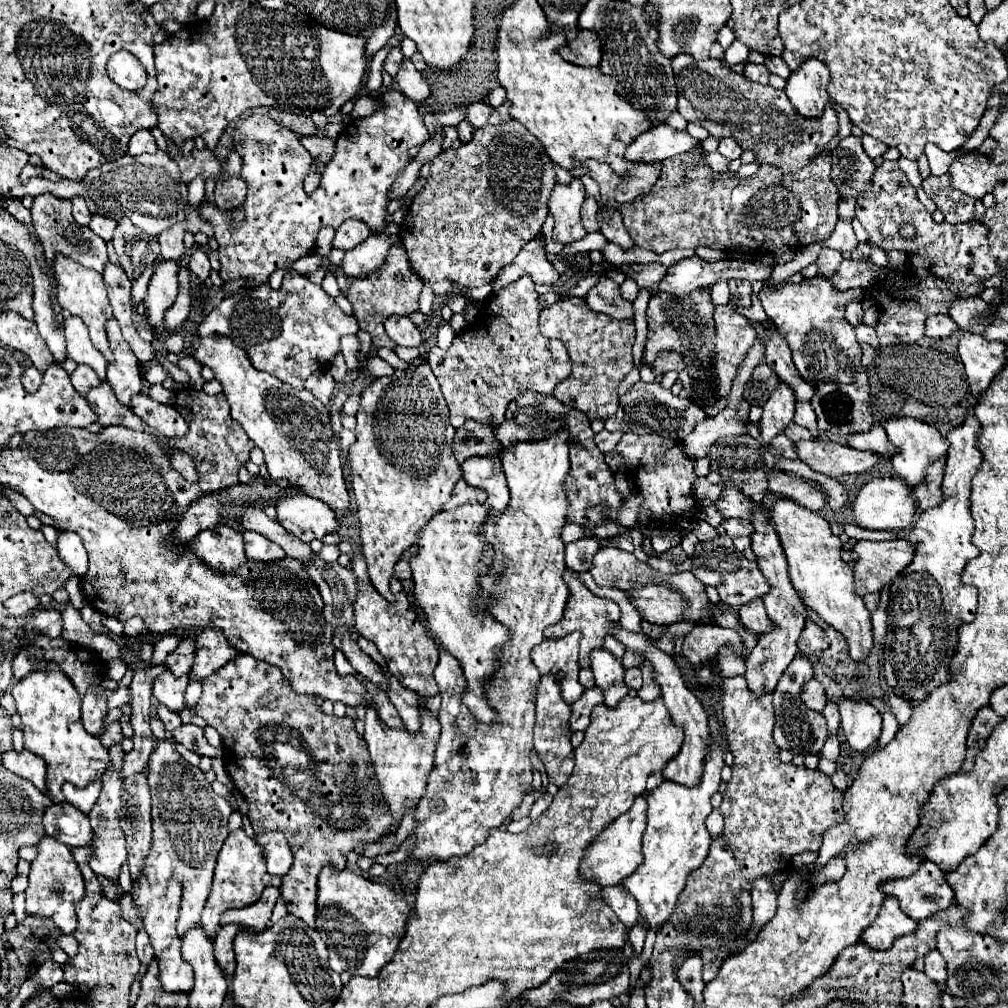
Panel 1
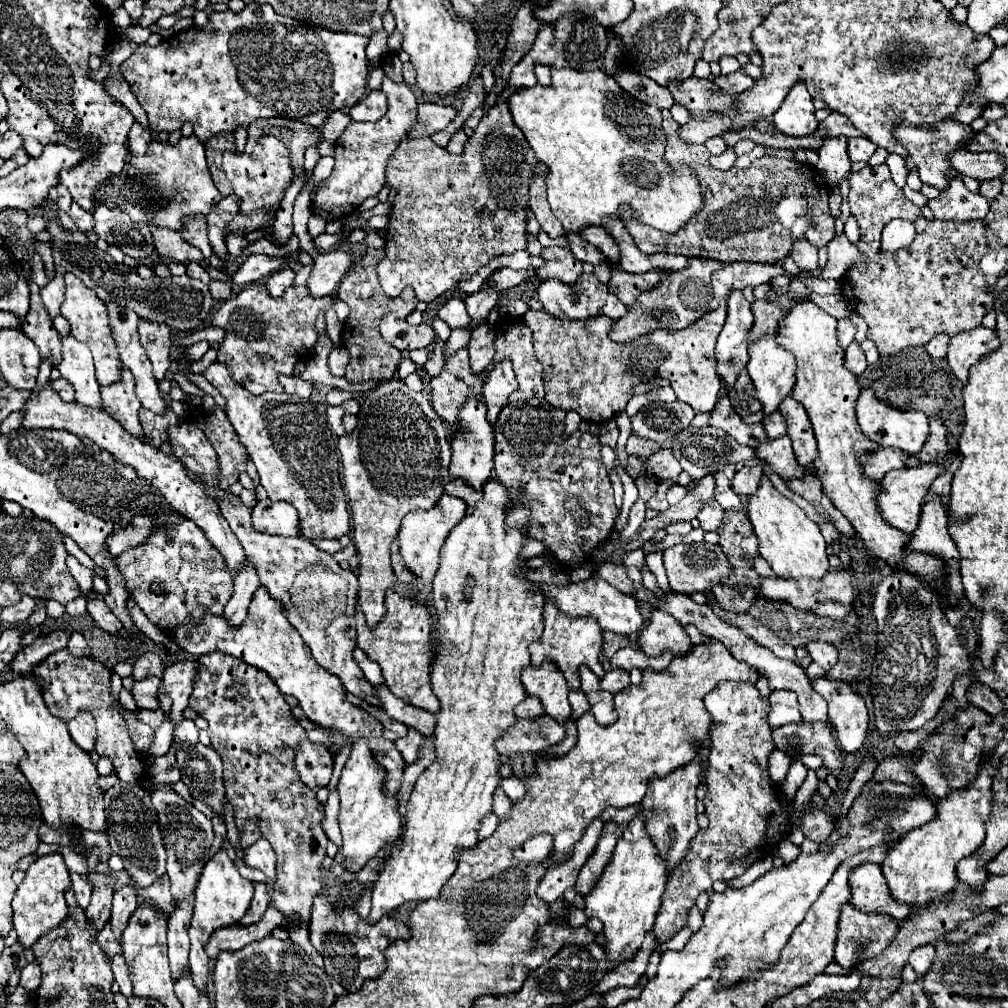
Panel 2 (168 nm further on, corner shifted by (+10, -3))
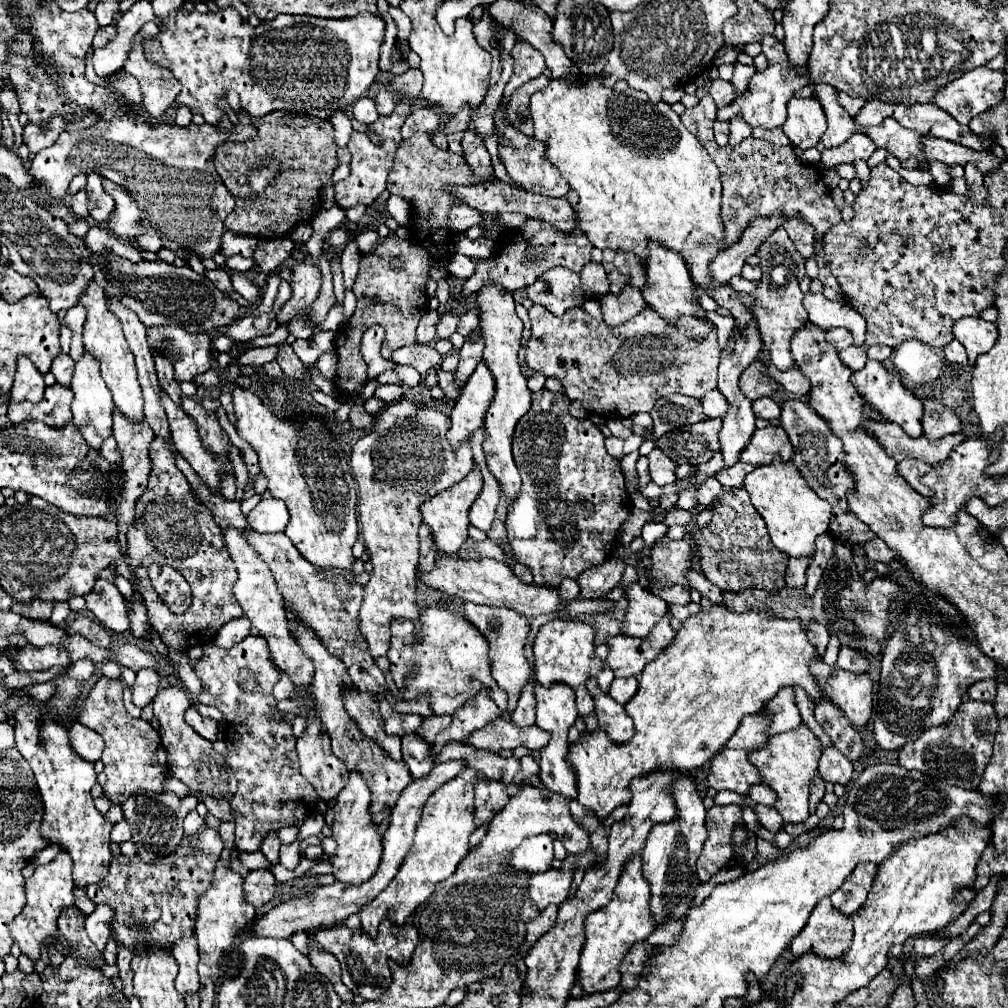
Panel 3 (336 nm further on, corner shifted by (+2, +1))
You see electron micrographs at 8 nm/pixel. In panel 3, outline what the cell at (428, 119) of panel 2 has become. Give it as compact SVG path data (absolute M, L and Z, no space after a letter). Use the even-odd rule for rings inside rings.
M420 108L420 110L414 110L406 118L406 122L402 126L402 140L408 140L418 130L432 134L432 132L438 130L440 122L442 122L442 116L440 116L440 112L436 108Z

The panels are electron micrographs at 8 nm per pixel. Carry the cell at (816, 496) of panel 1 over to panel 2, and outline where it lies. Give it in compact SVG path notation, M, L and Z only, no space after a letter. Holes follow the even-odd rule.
M744 466L742 470L736 472L732 488L740 496L752 496L760 486L760 478L762 478L762 466L752 466L752 468Z

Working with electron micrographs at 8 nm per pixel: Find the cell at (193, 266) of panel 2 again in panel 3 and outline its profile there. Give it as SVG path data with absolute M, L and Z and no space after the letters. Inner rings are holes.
M216 268L216 270L208 270L206 274L208 274L208 278L214 282L214 286L216 286L222 294L230 294L230 292L234 292L234 288L232 288L232 280L230 280L230 274L228 274L226 270Z

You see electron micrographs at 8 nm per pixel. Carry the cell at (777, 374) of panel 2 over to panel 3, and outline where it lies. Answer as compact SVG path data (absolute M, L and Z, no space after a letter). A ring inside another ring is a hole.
M782 226L762 240L762 244L756 250L756 256L760 258L762 280L758 282L752 294L754 300L750 304L750 314L758 324L762 342L770 350L772 364L780 370L788 370L794 364L790 352L790 340L802 326L808 324L808 312L802 304L804 292L798 288L800 280L806 276L806 268L804 268L806 258L800 256L800 252L796 252L796 246L792 244L792 240L788 240L788 234L784 232Z

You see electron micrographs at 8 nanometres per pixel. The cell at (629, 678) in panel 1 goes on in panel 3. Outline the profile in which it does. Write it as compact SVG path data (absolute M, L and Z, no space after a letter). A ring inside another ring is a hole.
M614 678L612 686L610 686L610 696L618 702L618 704L626 704L638 690L638 680L636 678Z

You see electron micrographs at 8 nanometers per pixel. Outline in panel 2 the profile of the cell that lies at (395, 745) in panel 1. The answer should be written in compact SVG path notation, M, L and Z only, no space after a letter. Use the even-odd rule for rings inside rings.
M356 740L350 758L342 770L338 792L340 792L340 830L344 844L340 852L344 854L344 866L352 872L364 868L364 864L376 856L376 852L392 846L396 832L400 832L400 812L398 794L390 794L384 788L386 772L374 758L366 740Z

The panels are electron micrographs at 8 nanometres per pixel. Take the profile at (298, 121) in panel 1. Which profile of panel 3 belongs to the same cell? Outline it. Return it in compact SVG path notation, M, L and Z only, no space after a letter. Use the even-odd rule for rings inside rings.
M276 110L272 114L266 114L264 118L254 118L254 124L258 126L260 136L246 140L246 142L224 142L216 148L214 154L214 164L216 164L216 172L220 174L224 186L228 188L228 192L234 196L236 206L234 212L226 218L226 228L234 234L244 234L244 236L256 236L256 238L264 238L264 240L274 240L274 238L284 238L288 232L292 232L292 228L296 228L298 224L308 224L322 208L322 188L330 184L332 172L334 168L340 164L336 158L336 142L334 142L334 128L330 124L328 118L316 118L316 116L308 116L308 114L296 114L296 112L286 112L286 110ZM256 156L264 156L264 160L278 160L282 164L282 172L280 178L274 178L270 186L264 188L264 196L254 196L254 192L250 190L248 184L248 170L254 168Z

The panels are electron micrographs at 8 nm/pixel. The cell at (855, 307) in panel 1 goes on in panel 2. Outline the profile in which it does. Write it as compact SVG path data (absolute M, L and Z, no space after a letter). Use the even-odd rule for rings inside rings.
M850 318L838 320L838 344L840 344L842 348L848 348L848 344L852 344L854 334L856 334L856 328L854 328L854 324L850 322Z

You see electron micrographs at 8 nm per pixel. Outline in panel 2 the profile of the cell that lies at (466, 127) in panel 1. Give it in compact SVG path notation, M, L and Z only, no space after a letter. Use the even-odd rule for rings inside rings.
M458 130L454 136L452 136L452 140L448 142L448 146L446 146L446 150L450 152L450 154L460 154L462 150L464 150L464 142L468 140L468 136L464 134L464 130Z

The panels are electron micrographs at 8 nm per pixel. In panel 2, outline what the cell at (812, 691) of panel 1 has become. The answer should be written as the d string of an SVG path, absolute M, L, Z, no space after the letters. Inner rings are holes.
M788 690L772 692L770 694L770 706L772 706L772 710L768 714L768 724L772 728L802 720L798 698L794 696L794 692L788 692Z

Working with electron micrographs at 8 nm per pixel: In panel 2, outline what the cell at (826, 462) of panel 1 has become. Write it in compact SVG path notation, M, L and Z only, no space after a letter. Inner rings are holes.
M780 436L770 442L760 442L756 448L756 458L766 460L770 468L780 474L784 480L794 480L794 478L804 478L808 470L800 468L796 462L796 456L792 452L790 436Z

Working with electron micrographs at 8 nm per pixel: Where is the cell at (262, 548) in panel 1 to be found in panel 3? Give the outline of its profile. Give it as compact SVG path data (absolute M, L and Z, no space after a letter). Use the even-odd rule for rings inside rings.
M246 616L232 620L232 622L224 624L224 628L220 628L220 632L216 634L214 646L222 648L222 650L230 650L232 646L242 642L250 634L250 628L252 628L252 624L248 624Z

